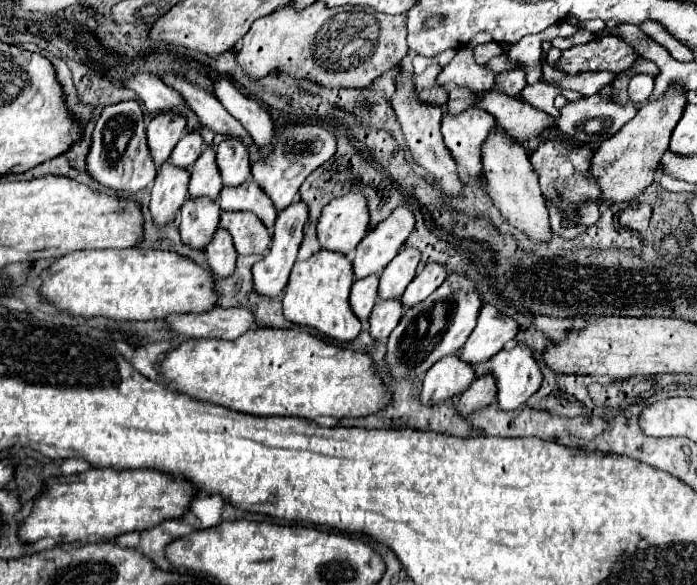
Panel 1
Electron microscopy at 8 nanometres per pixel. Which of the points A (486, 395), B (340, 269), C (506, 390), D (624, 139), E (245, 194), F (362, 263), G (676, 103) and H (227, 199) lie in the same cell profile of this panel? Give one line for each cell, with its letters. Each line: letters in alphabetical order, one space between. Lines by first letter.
A
B
C
D G
E H
F

